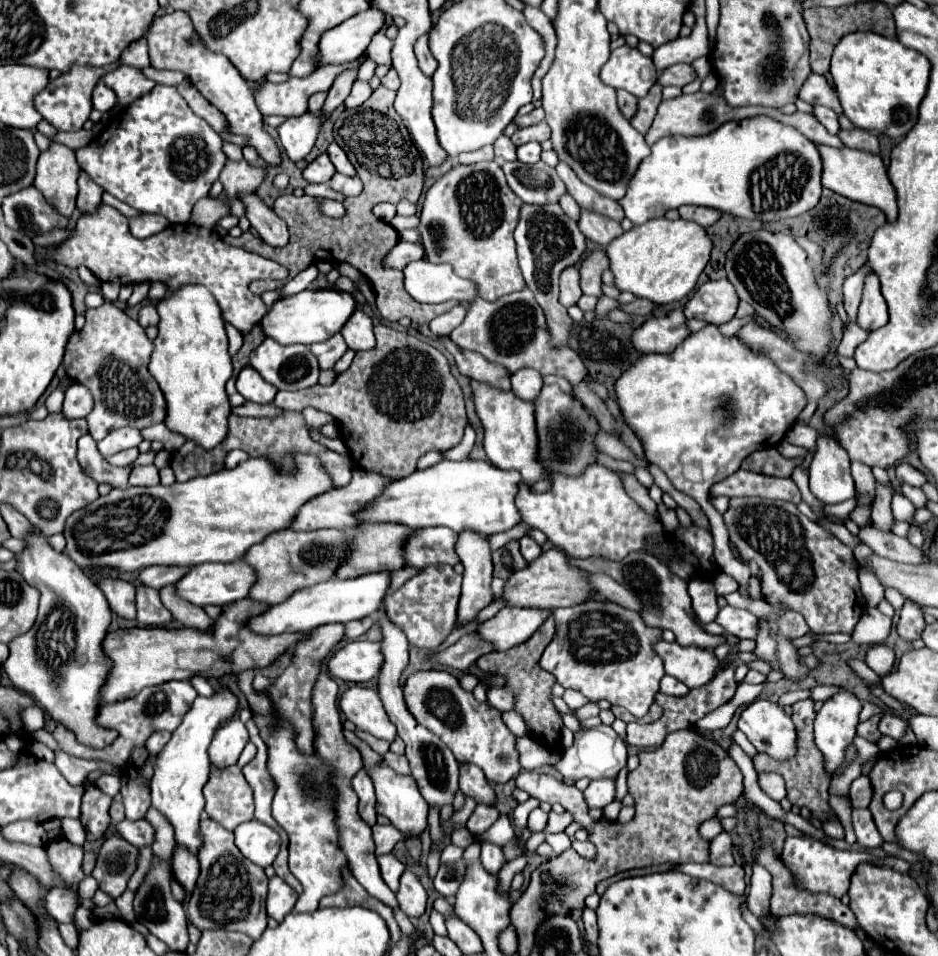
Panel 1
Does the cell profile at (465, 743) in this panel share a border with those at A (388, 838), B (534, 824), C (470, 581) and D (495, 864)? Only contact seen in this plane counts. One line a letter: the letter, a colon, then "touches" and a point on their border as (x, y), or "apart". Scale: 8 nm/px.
A: apart
B: apart
C: apart
D: apart

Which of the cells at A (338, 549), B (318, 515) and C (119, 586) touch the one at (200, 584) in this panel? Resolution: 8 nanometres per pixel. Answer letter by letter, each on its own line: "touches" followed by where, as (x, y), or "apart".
A: touches (253, 571)
B: apart
C: apart

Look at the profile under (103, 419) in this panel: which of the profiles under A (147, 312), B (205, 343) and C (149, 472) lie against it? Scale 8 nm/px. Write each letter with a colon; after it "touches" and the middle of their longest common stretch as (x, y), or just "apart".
A: touches (139, 324)
B: touches (157, 381)
C: apart

